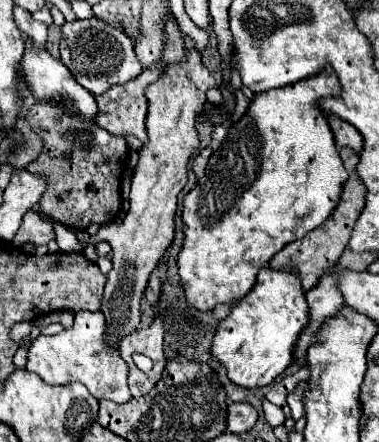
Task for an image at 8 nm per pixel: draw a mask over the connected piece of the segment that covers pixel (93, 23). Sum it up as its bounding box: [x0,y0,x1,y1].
[60,17,142,95]

